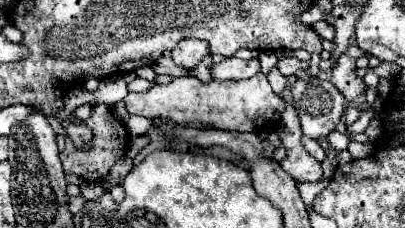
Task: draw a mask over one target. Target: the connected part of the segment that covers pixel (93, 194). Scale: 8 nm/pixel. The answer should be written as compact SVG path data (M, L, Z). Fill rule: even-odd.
M84 182L81 186L81 195L85 198L87 201L91 201L94 199L99 198L103 193L103 187L100 183L95 182Z

